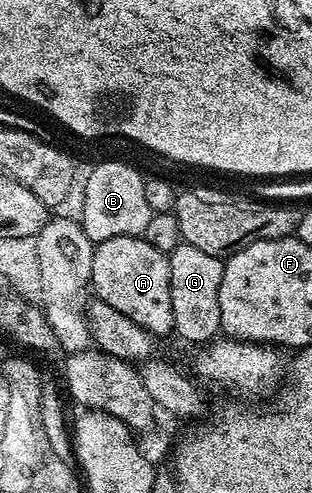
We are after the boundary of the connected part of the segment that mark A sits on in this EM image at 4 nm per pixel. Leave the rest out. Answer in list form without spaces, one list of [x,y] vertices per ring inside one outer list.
[[[119,236],[92,249],[91,291],[114,310],[126,314],[138,326],[157,338],[169,335],[174,326],[174,306],[170,302],[170,266],[165,253],[154,250],[139,236]]]

